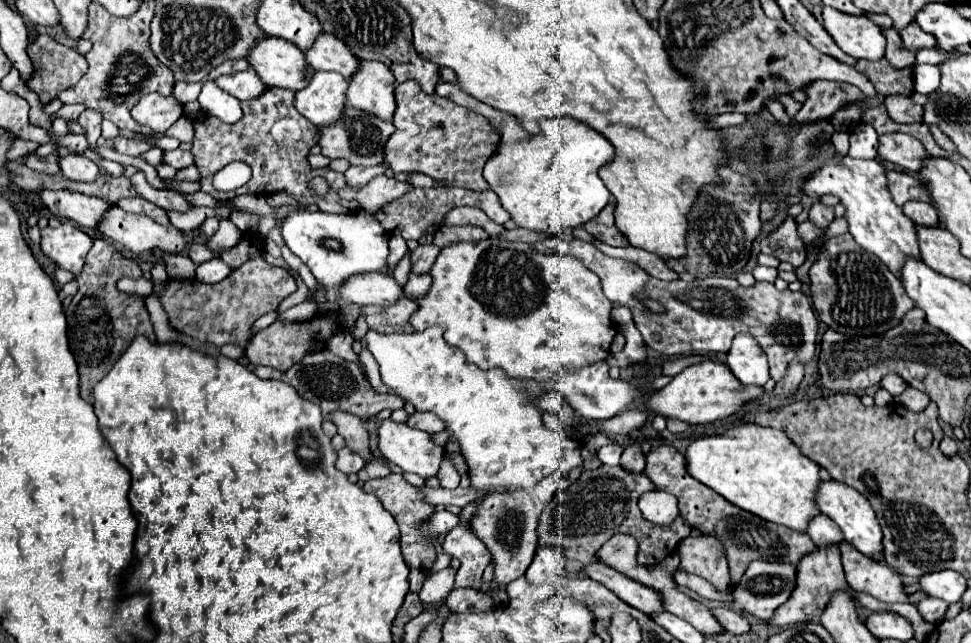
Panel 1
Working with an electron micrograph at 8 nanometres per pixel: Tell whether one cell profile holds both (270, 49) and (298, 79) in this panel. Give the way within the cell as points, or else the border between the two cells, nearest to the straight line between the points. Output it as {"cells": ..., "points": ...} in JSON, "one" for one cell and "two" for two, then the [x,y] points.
{"cells":"one","points":[[270,51],[278,61]]}

